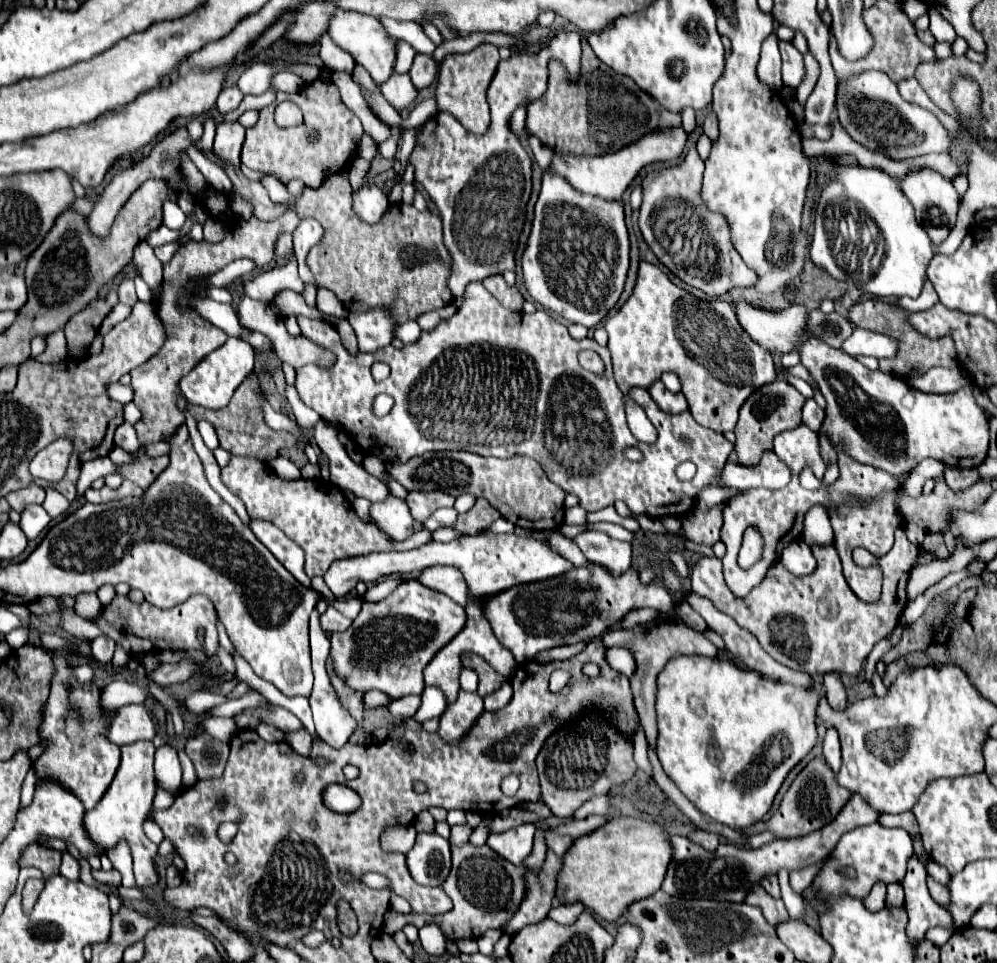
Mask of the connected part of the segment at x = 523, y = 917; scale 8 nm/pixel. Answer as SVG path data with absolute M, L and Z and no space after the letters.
M548 850L546 860L538 872L526 874L526 892L524 900L518 908L518 912L510 918L510 922L504 924L504 934L516 934L526 924L540 922L548 916L552 908L552 898L556 890L556 878L558 870L562 868L562 858L556 856L552 850Z

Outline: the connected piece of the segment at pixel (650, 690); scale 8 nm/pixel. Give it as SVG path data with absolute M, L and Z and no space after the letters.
M654 620L650 624L638 624L630 630L610 630L602 636L602 642L606 648L614 648L614 646L622 646L626 648L634 660L636 660L636 672L630 678L630 686L632 686L632 694L634 694L634 706L636 712L640 716L640 722L646 730L646 740L654 746L656 744L656 712L654 712L654 692L656 692L656 676L658 672L666 666L666 662L676 656L676 654L702 654L702 656L716 656L718 648L706 640L700 632L688 628L682 620Z

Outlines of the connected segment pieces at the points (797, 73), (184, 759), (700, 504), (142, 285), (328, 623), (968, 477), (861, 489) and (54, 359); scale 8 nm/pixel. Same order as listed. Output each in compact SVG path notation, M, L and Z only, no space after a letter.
M780 40L780 53L784 84L788 84L792 88L798 88L802 84L806 72L803 55L792 44L784 42L784 40Z
M184 750L178 751L178 755L179 755L180 763L183 769L182 785L185 788L189 788L197 780L195 768L192 761L190 760L190 758L188 758Z
M710 486L704 488L696 498L696 507L707 512L712 506L726 502L732 496L742 494L742 490L736 488L722 488Z
M136 276L134 283L138 300L143 302L151 301L151 290L144 280L140 276Z
M328 606L328 610L320 616L320 622L322 622L324 632L328 632L328 634L330 632L342 632L352 624L352 620L346 618L344 614L340 614L334 606Z
M944 466L944 480L954 492L970 488L978 478L980 476L978 476L976 468L950 468L950 466Z
M842 450L838 451L837 464L840 470L840 478L830 488L830 498L838 502L838 498L846 496L858 496L862 500L870 500L882 494L882 490L894 488L896 478L888 472L874 468L868 464L861 464L850 458Z
M62 330L46 336L46 350L34 358L40 363L59 363L66 358L66 337Z

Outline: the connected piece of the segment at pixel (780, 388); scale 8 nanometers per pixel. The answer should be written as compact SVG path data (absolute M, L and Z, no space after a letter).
M782 380L766 384L750 394L750 398L740 408L740 418L736 424L736 452L738 462L742 464L758 464L760 454L772 448L772 438L784 430L792 430L794 422L802 422L802 404L804 396Z

